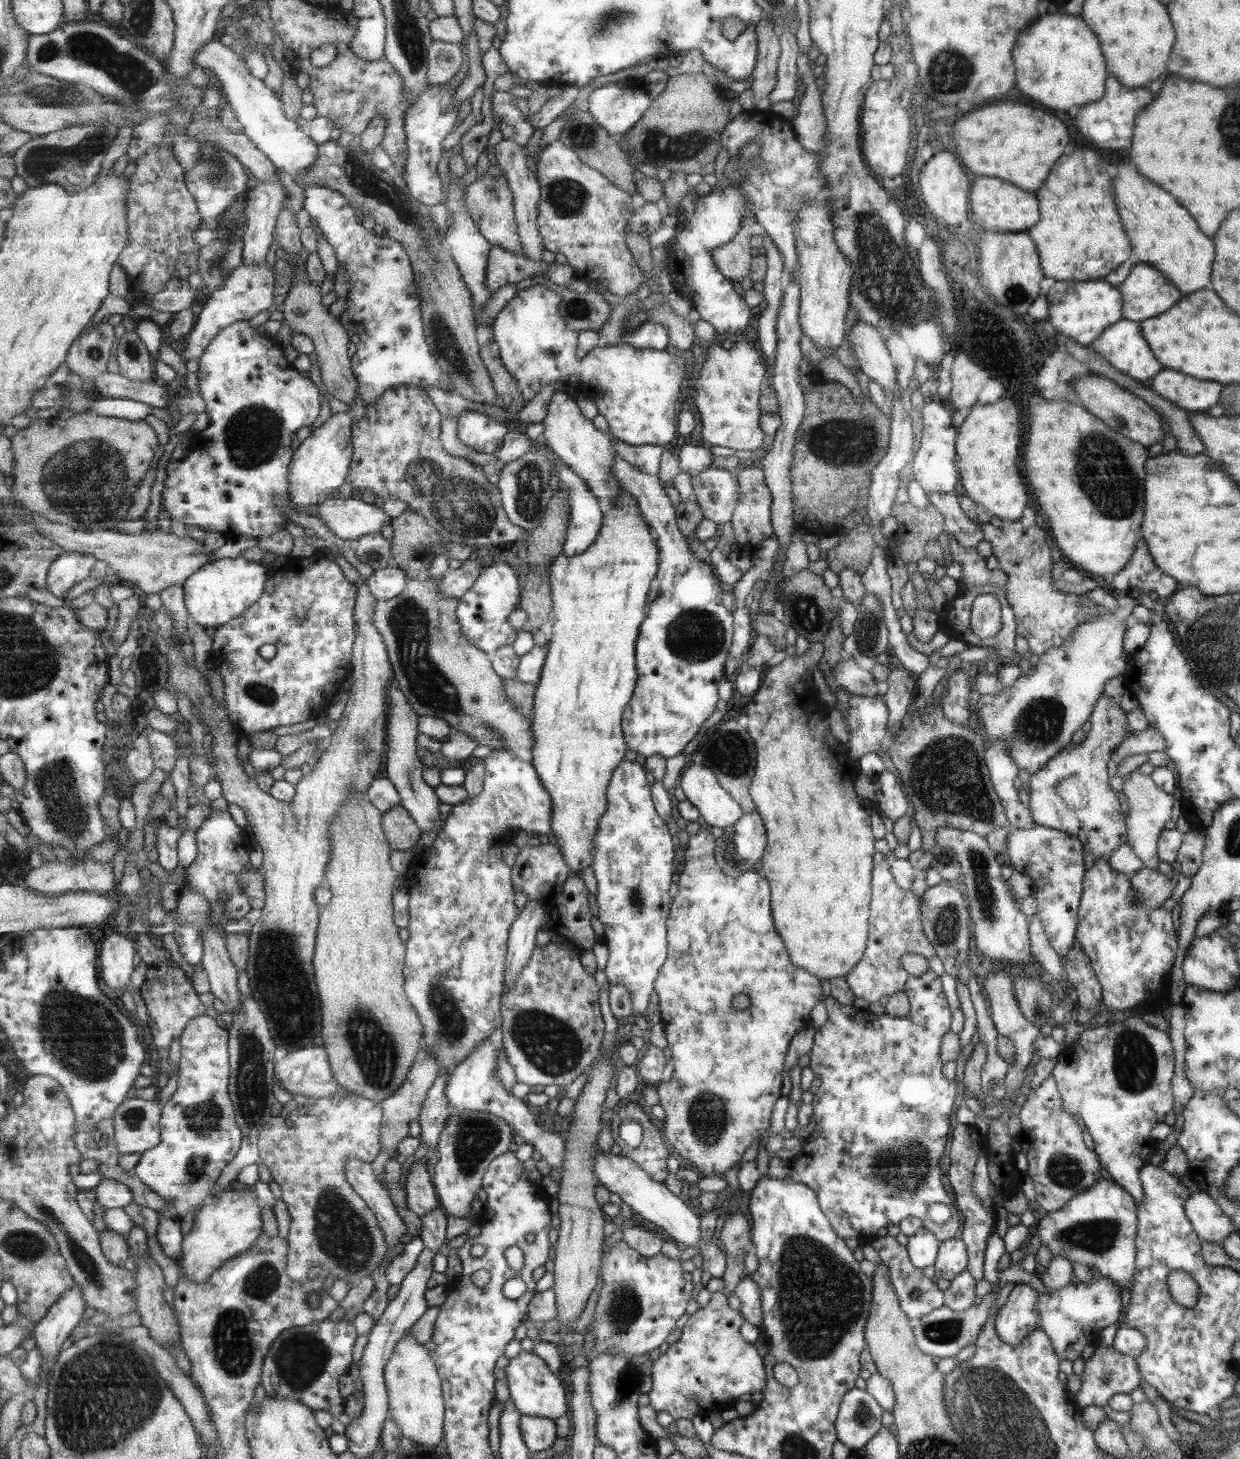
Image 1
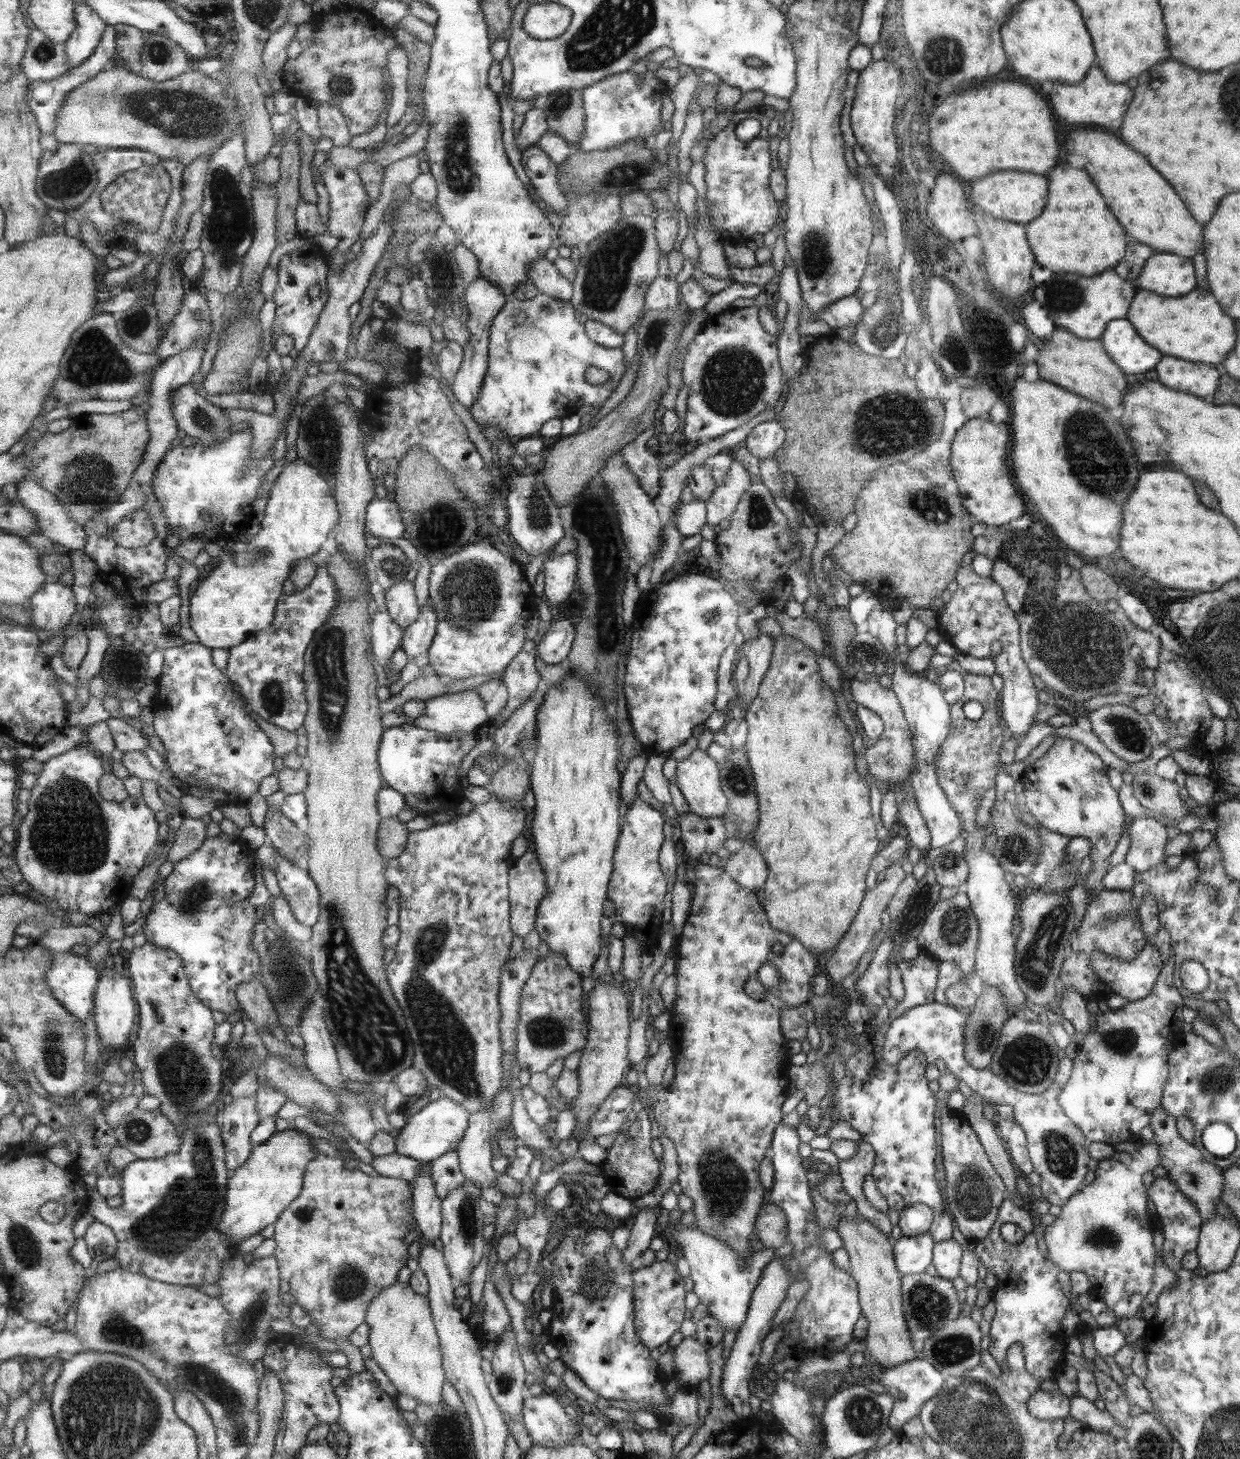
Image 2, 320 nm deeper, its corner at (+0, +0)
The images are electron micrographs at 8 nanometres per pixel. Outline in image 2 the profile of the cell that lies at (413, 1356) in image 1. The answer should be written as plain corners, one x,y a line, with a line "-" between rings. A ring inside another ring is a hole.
396,1280
371,1301
365,1323
370,1326
371,1357
399,1394
432,1408
441,1404
444,1401
444,1384
448,1378
430,1297
417,1294
408,1282

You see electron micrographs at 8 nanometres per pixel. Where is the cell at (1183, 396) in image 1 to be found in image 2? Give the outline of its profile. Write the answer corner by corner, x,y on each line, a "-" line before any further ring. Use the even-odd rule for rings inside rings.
1162,355
1161,362
1153,369
1158,376
1157,381
1167,388
1193,396
1205,396
1205,400
1217,390
1221,378
1221,372
1209,364
1193,364
1167,355

